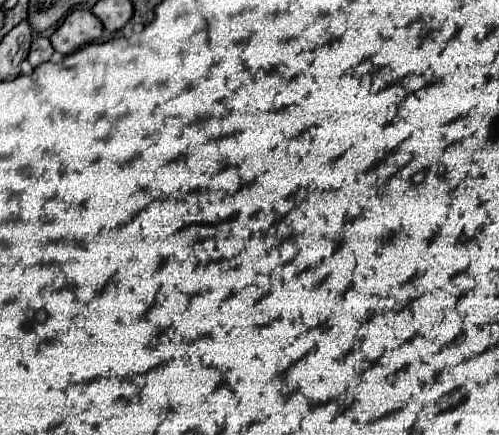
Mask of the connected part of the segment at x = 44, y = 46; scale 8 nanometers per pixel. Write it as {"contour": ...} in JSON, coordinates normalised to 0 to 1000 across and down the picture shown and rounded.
{"contour":[[[72,85],[72,90],[68,90],[68,99],[64,99],[64,108],[60,108],[56,140],[60,140],[60,149],[64,149],[64,154],[76,154],[76,149],[84,149],[84,145],[100,140],[104,122],[108,122],[108,113],[104,113],[100,94],[96,94],[92,85]]]}

